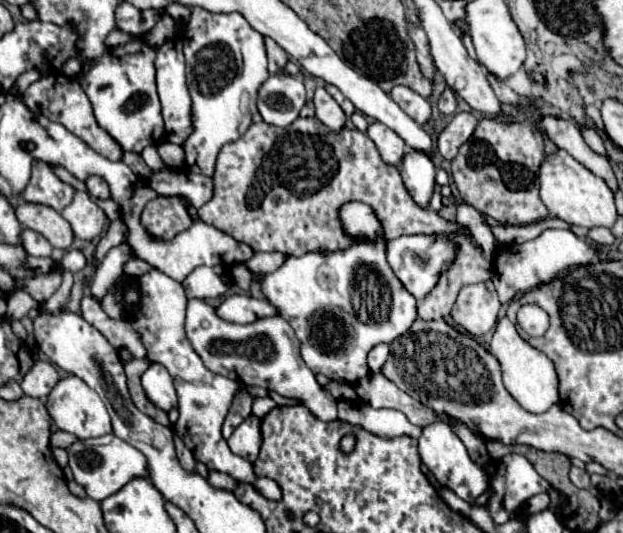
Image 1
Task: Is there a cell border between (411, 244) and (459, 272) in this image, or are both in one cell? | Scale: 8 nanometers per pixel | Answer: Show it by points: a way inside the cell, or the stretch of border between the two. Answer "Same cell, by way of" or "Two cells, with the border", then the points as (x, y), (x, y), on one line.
Two cells, with the border (420, 300), (424, 299), (426, 295), (429, 295), (434, 290), (443, 272), (448, 271), (457, 261), (458, 244), (453, 240), (453, 234)

